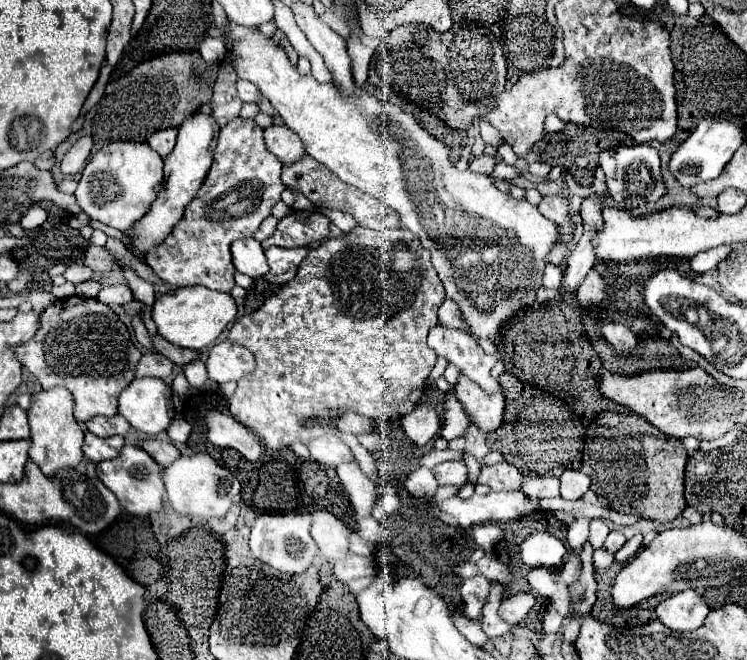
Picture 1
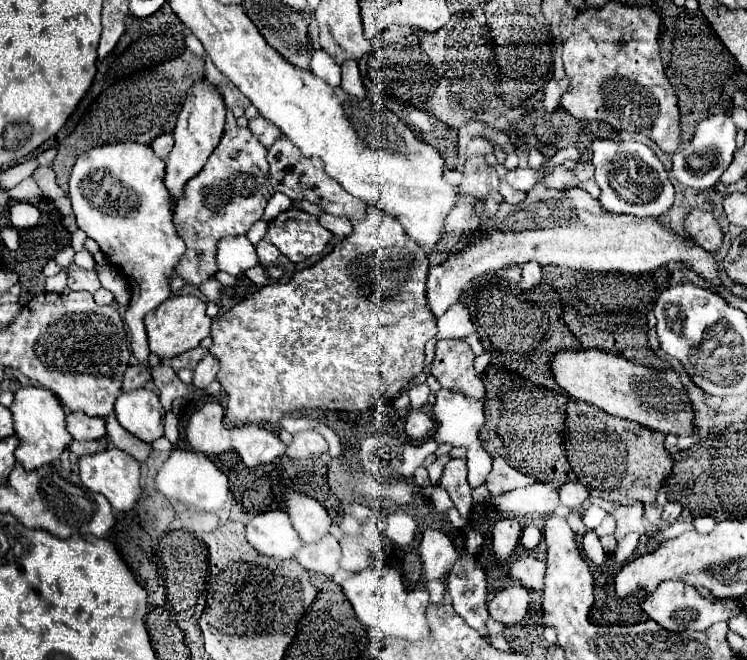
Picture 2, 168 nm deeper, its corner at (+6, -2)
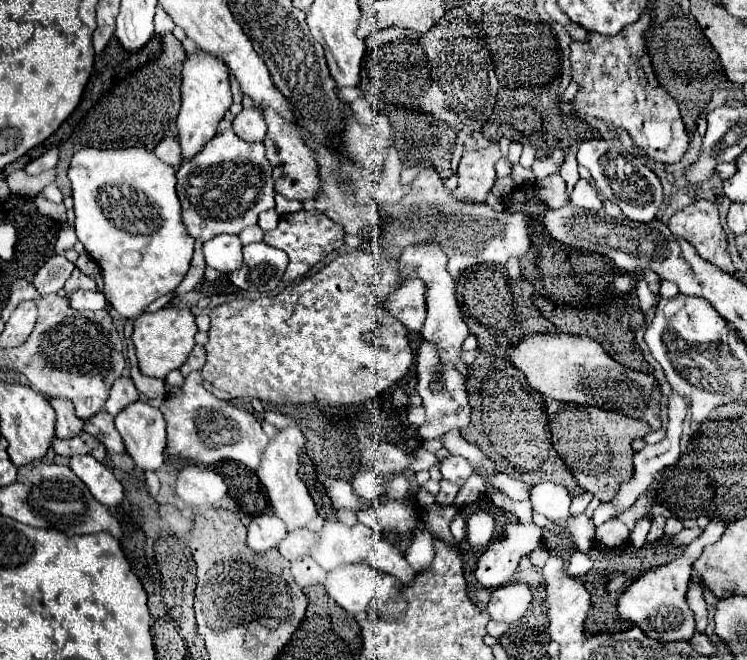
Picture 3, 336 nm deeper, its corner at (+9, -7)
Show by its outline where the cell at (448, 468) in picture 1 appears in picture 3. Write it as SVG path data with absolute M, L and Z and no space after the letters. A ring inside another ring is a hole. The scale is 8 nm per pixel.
M455 454L447 456L445 460L441 460L439 462L439 470L441 470L441 474L443 474L445 480L455 482L459 486L463 486L465 480L473 474L473 468L471 468L469 460L463 458L463 456L455 456Z

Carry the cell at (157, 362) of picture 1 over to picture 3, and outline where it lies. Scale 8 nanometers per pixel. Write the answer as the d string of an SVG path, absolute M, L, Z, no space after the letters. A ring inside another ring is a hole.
M121 376L121 378L117 378L113 382L109 398L107 398L103 410L109 412L109 414L113 414L113 416L117 416L125 406L129 406L129 404L133 404L137 400L139 400L139 392L137 392L133 380Z

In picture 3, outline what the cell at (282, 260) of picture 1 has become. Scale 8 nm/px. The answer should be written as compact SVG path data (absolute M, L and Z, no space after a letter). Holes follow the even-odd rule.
M265 242L243 246L243 266L229 272L231 284L249 292L271 292L283 278L287 254Z

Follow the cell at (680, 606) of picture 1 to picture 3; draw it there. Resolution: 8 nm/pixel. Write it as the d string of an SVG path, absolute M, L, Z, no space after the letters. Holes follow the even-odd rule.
M713 520L703 534L693 540L685 552L681 554L681 558L677 558L671 564L653 568L649 572L645 572L641 578L637 578L617 600L617 612L623 620L633 622L635 626L639 626L643 630L645 636L659 640L659 642L677 642L677 640L691 640L691 636L695 634L695 620L693 620L693 612L687 606L685 600L685 592L687 592L687 582L691 578L691 564L701 556L705 544L713 544L721 538L721 534L725 532L727 524L721 520Z

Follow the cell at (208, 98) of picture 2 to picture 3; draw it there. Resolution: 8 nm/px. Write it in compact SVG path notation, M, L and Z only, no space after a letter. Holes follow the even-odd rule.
M195 50L193 54L187 54L183 68L181 68L181 110L177 116L177 130L179 130L179 144L181 144L181 156L193 158L201 146L209 142L209 138L215 136L217 124L233 104L231 88L229 88L229 68L211 54L205 54L203 50Z

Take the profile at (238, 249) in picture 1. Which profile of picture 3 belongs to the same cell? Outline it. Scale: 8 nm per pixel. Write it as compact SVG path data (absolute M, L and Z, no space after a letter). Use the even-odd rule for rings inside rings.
M221 234L217 238L211 238L209 242L203 244L203 254L205 254L205 262L227 274L229 270L237 270L243 264L243 252L241 252L243 244L237 236L231 234Z

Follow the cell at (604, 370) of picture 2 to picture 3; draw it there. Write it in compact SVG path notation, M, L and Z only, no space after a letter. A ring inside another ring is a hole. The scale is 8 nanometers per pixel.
M527 334L521 336L517 344L505 350L511 364L517 366L529 386L543 396L557 396L561 402L577 402L589 406L601 406L611 410L621 410L631 418L645 420L653 430L659 430L659 388L653 376L629 370L615 362L601 344L587 336L575 334Z

